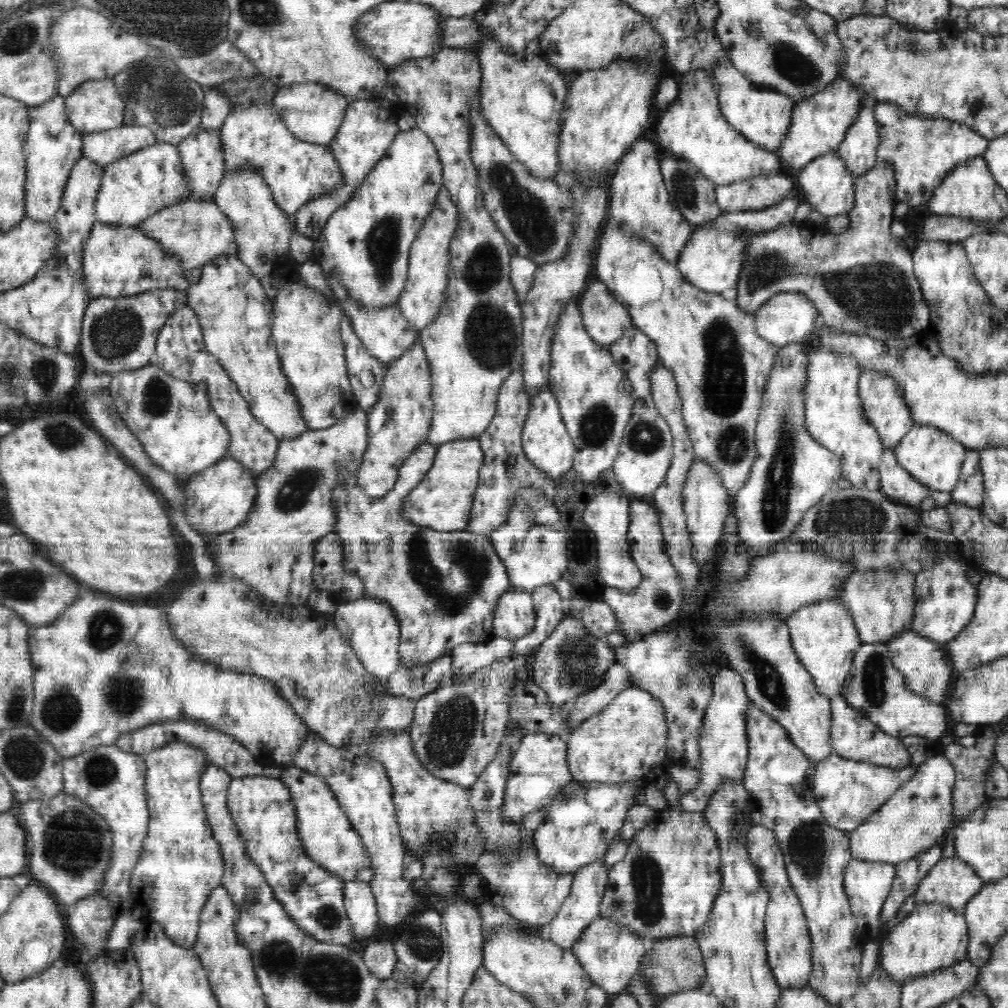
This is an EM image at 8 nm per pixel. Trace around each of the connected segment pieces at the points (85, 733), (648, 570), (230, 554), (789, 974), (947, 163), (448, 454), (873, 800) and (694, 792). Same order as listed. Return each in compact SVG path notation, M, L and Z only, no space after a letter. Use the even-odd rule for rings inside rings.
M87 590L76 596L54 622L31 627L28 638L34 667L34 704L28 725L34 727L62 758L102 745L114 745L128 731L166 721L206 723L240 741L264 766L290 768L310 732L305 722L280 696L272 680L224 669L188 653L166 620L166 611L148 604L128 604Z
M646 498L646 502L631 502L628 514L627 541L630 543L630 555L642 573L642 580L632 592L621 594L615 588L606 587L602 596L619 622L619 632L627 643L642 639L655 629L672 625L682 608L682 583L676 567L667 555L658 513L648 500L650 498Z
M360 408L341 418L330 428L309 429L297 438L281 440L274 464L257 476L256 501L248 513L248 518L231 531L218 535L214 542L206 546L209 557L218 567L218 572L244 581L268 602L278 605L291 604L293 607L306 604L309 594L315 588L313 567L316 541L331 533L336 524L332 490L340 480L340 470L349 470L356 475L364 460L366 448L368 417L367 411Z
M752 825L748 830L748 853L752 864L758 869L764 888L769 894L765 914L766 955L772 974L782 989L802 989L807 986L812 973L812 954L810 931L800 900L791 886L783 853L777 842L774 831L762 826Z
M877 102L873 111L879 128L876 164L892 163L896 177L895 197L910 207L927 205L944 177L958 164L983 156L990 142L989 138L979 135L962 123L912 116L888 102Z
M478 438L462 439L440 444L428 474L406 496L403 505L404 517L414 525L436 531L455 531L468 527L478 486L479 468L484 462L484 453Z
M907 736L902 740L910 753L908 766L892 768L877 764L845 759L834 751L827 759L816 764L813 772L813 795L824 815L826 822L841 831L856 830L874 812L878 811L888 799L908 780L916 774L920 764L929 758L942 755L944 745L941 739L926 739L921 736Z
M731 667L722 668L713 676L712 698L708 702L700 730L700 782L690 792L680 795L676 809L686 812L703 812L710 798L724 782L743 780L748 762L748 737L746 712L751 700L739 672Z

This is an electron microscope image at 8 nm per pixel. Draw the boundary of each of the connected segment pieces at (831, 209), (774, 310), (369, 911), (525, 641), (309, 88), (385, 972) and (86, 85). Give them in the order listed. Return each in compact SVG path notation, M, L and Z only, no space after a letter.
M830 152L812 160L812 163L798 170L797 189L806 197L805 200L827 219L832 216L840 216L840 214L848 214L852 210L854 182L855 176L846 168L844 161L838 154Z
M781 292L764 303L754 315L758 335L781 348L796 341L810 341L816 331L814 323L819 312L815 304L801 292Z
M346 881L344 903L355 939L368 939L379 924L376 899L369 883Z
M553 584L535 588L531 593L536 613L534 628L528 632L528 635L514 641L513 646L513 654L528 659L536 648L552 635L560 620L566 615L562 597Z
M300 83L279 87L271 106L296 138L308 143L328 145L334 140L349 103L347 96L340 95L322 83Z
M393 941L372 942L362 952L362 959L368 970L377 978L392 978L392 970L396 966L397 954Z
M111 77L83 82L66 99L70 123L82 134L124 125L126 104Z

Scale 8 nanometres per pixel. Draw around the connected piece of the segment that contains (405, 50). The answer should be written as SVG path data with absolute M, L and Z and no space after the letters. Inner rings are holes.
M386 1L360 16L354 36L364 47L370 47L370 53L390 72L401 62L436 54L441 49L440 30L441 14L436 8L416 1Z

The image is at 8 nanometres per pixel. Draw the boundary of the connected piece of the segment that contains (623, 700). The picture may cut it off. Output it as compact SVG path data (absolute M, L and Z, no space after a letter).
M630 686L621 690L598 714L583 720L567 741L566 763L574 782L643 781L652 767L666 760L668 723L664 705L652 693Z

